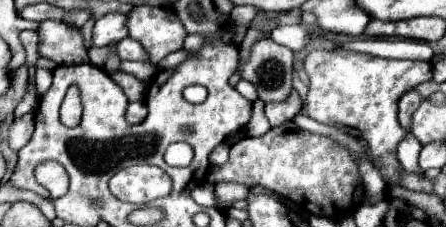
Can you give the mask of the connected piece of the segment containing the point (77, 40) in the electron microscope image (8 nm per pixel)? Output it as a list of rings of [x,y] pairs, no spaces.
[[[45,19],[39,23],[39,53],[41,57],[47,57],[61,63],[85,63],[87,61],[87,49],[83,45],[83,37],[79,29],[73,29],[65,23],[57,23],[53,19]]]

